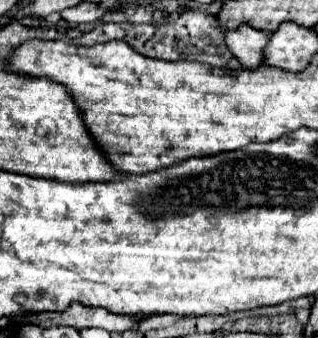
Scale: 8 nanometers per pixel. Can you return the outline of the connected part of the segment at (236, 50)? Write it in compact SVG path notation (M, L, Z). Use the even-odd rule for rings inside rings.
M241 25L241 27L225 33L227 49L247 69L261 65L261 49L265 47L265 41L269 41L267 33L261 33L257 29L249 29L247 25Z

